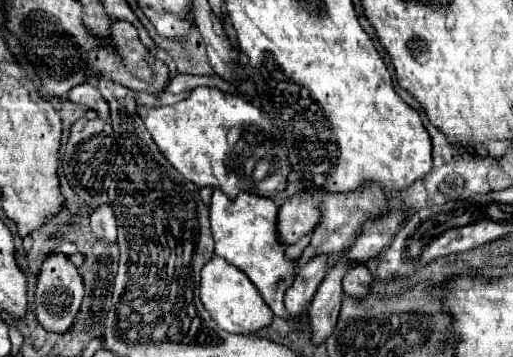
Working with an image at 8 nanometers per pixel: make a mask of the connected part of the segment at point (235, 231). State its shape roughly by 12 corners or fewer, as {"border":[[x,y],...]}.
{"border":[[214,190],[216,254],[240,268],[276,316],[286,312],[294,260],[270,198]]}

